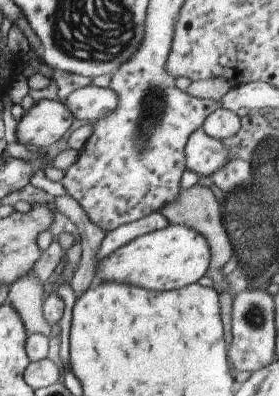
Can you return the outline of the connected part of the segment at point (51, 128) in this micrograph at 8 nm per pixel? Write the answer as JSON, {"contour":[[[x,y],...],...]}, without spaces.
{"contour":[[[42,99],[17,121],[17,142],[26,147],[47,148],[71,128],[73,119],[74,116],[59,99]]]}

